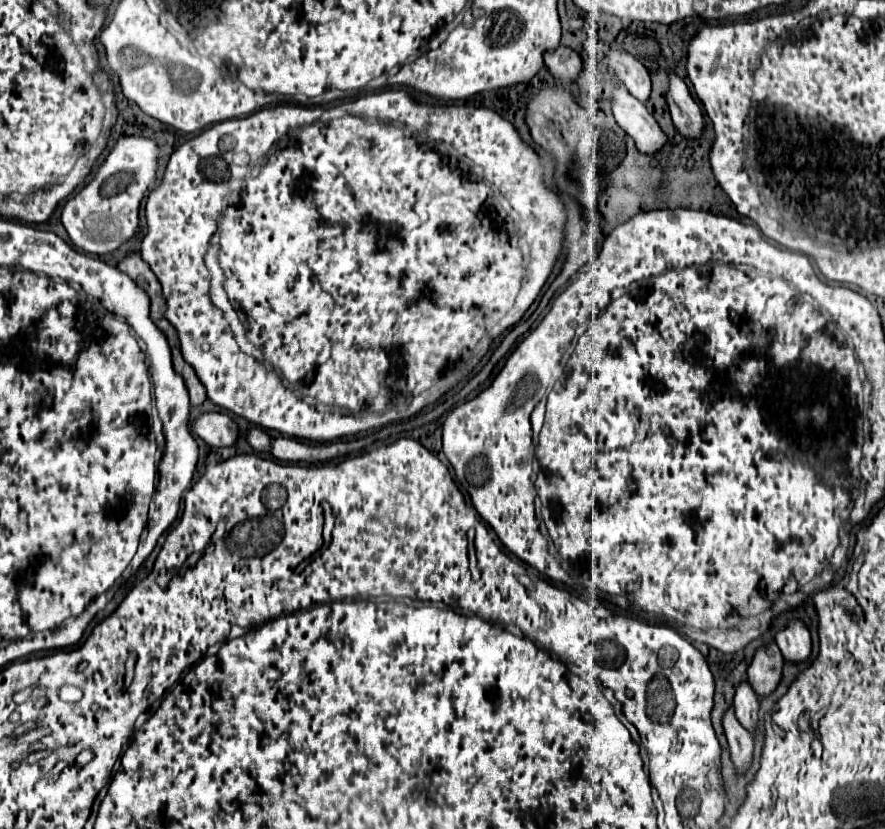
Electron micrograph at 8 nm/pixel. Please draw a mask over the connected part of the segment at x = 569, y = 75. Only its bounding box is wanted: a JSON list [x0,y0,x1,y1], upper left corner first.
[543,44,583,84]

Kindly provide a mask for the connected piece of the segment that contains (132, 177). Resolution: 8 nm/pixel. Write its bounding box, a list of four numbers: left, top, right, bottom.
[61,136,159,254]

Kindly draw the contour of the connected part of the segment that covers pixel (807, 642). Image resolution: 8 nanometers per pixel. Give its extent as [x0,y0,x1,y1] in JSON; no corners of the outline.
[775,618,811,662]

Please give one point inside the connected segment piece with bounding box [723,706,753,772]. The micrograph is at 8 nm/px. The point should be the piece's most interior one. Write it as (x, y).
(741, 744)

